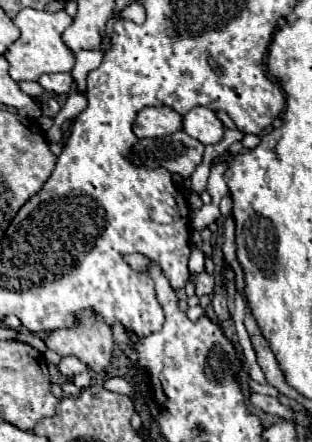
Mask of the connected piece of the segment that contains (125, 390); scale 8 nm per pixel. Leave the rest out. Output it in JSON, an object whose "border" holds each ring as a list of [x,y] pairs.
{"border":[[[113,377],[113,378],[107,379],[103,383],[103,387],[106,390],[120,393],[123,395],[132,395],[134,393],[133,386],[125,379],[120,377]]]}

